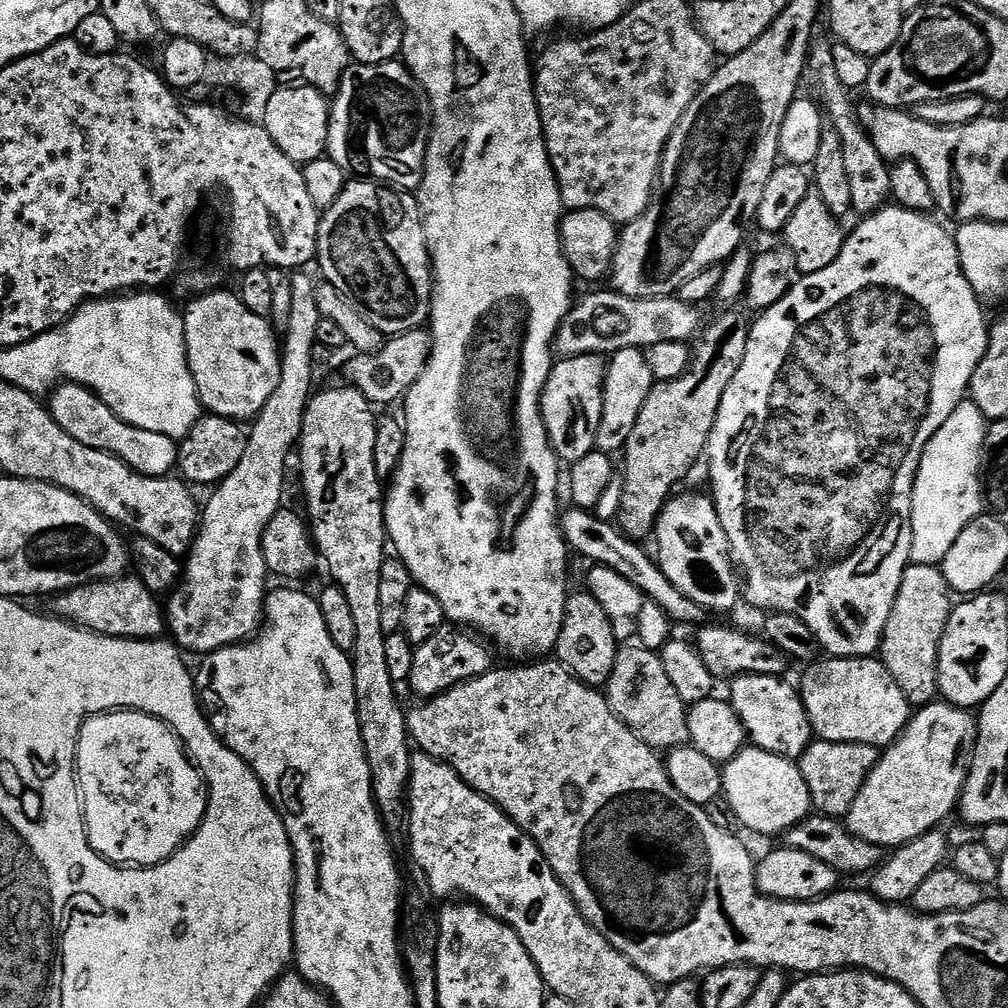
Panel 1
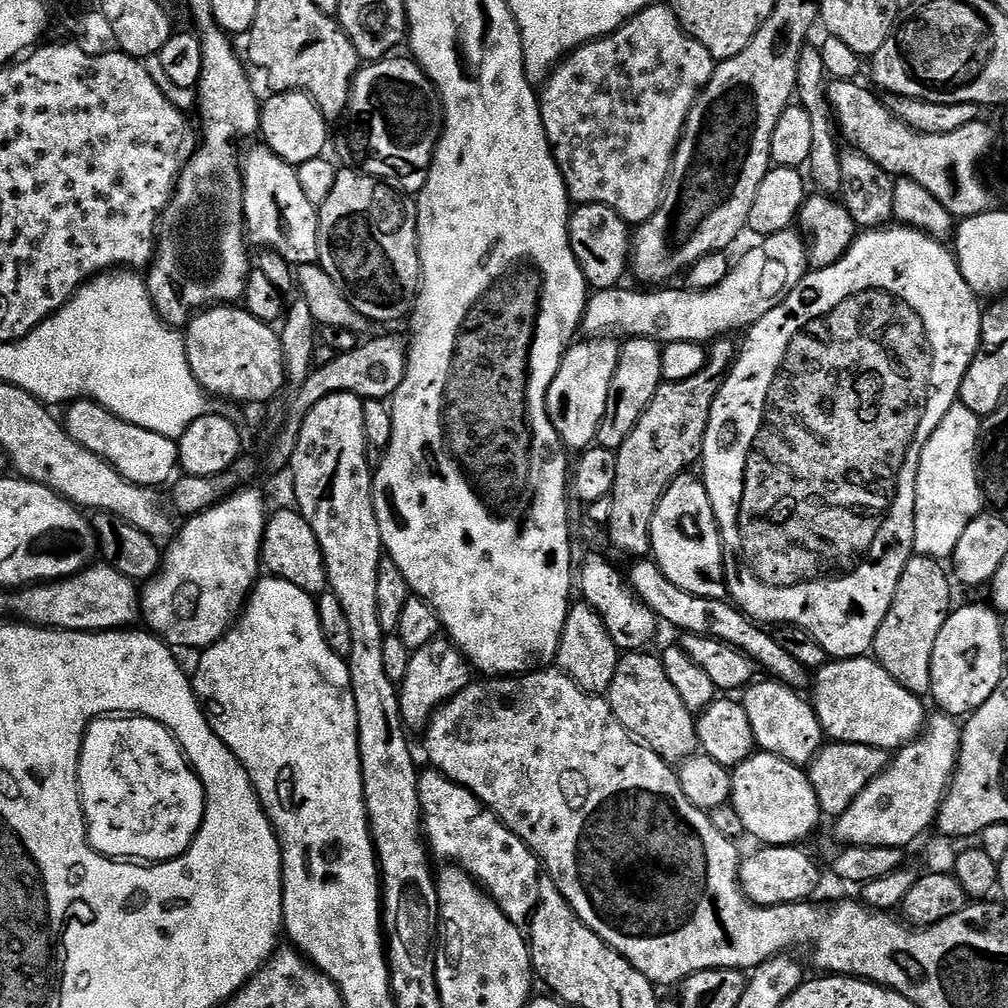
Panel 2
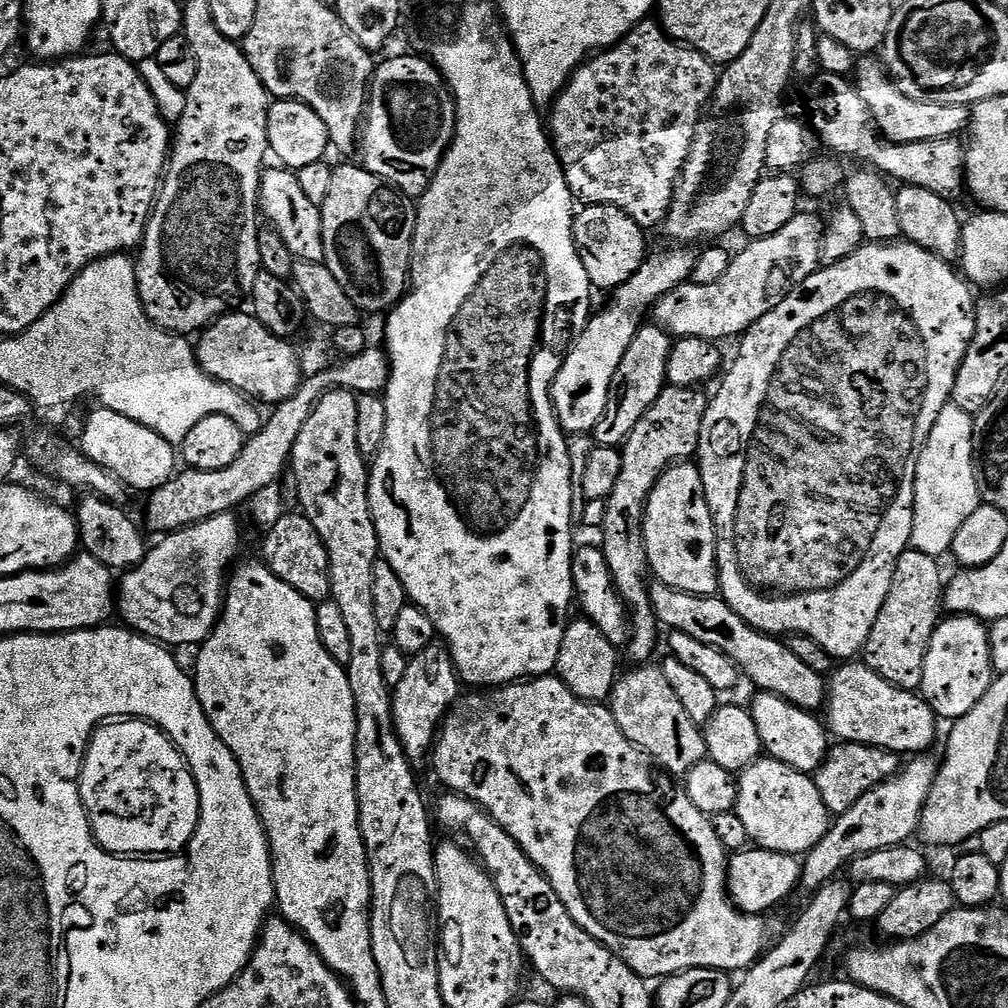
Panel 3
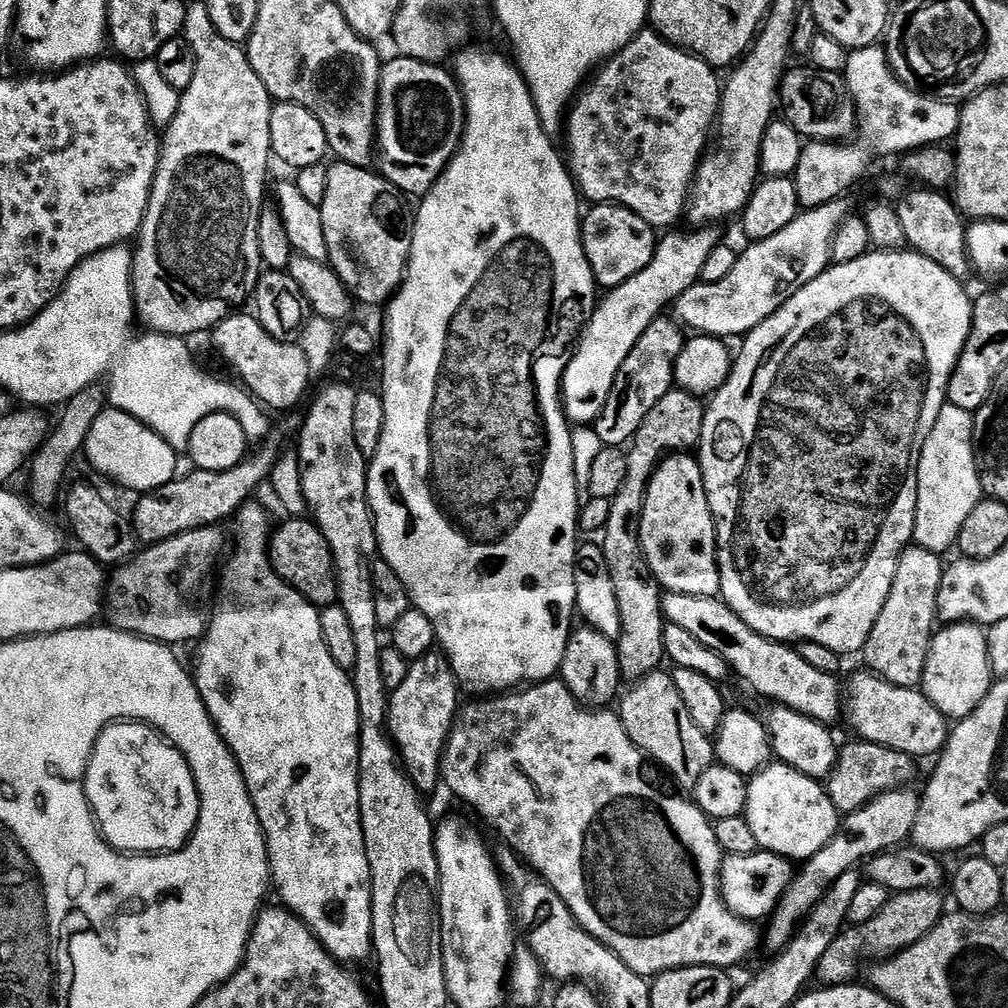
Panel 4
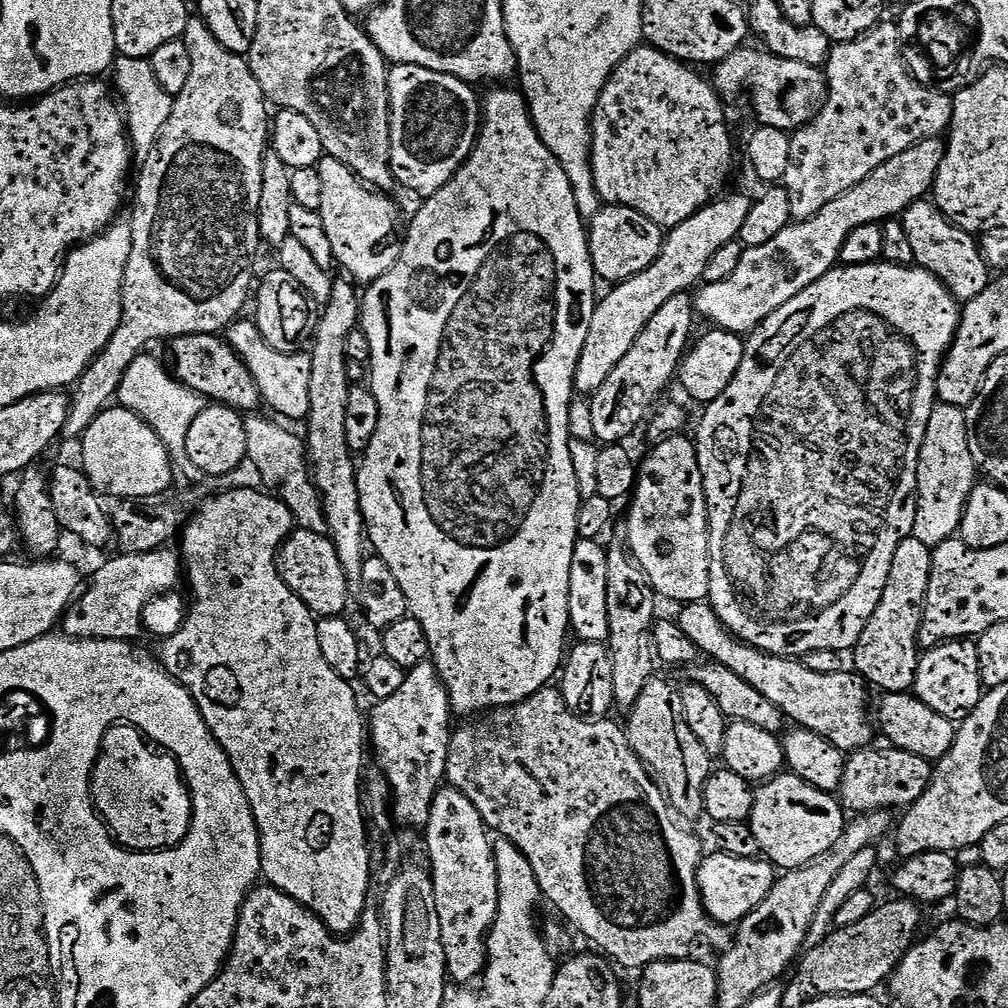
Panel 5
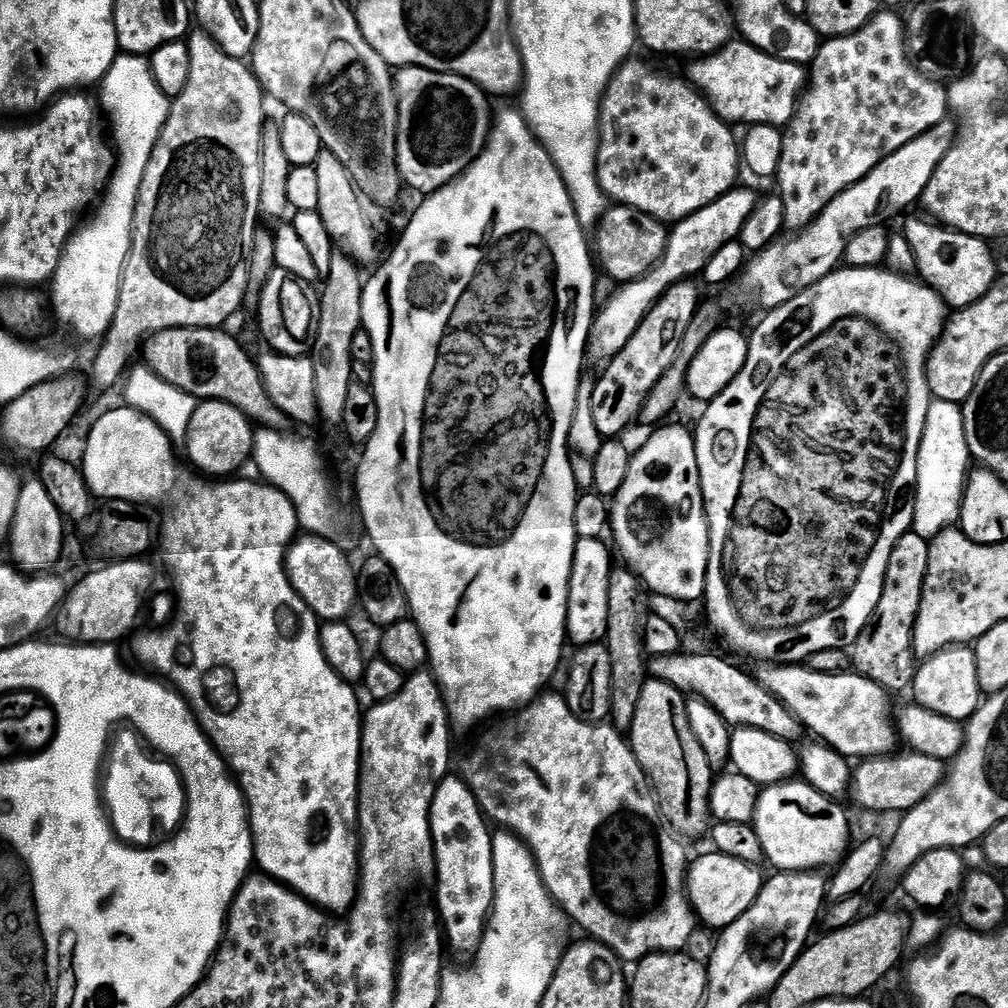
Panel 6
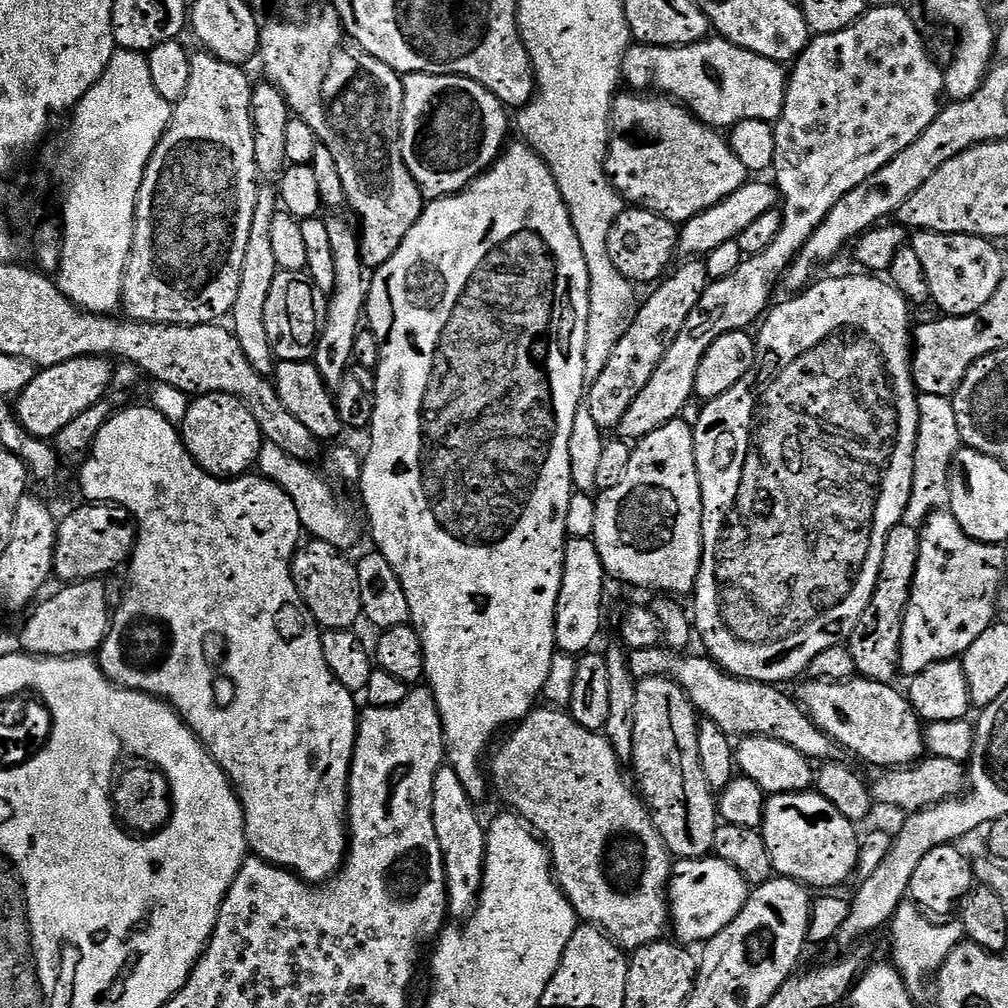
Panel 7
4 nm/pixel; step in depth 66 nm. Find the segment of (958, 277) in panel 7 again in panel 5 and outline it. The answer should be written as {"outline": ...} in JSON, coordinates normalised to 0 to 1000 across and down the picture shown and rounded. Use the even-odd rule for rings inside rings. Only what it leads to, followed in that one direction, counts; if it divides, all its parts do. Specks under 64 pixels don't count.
{"outline":[[[924,197],[908,198],[897,209],[895,217],[899,232],[903,236],[903,244],[907,248],[909,262],[918,266],[923,273],[929,274],[940,287],[945,298],[949,300],[965,298],[970,296],[970,292],[974,292],[974,288],[980,286],[982,267],[976,258],[969,235],[941,220],[929,207]]]}

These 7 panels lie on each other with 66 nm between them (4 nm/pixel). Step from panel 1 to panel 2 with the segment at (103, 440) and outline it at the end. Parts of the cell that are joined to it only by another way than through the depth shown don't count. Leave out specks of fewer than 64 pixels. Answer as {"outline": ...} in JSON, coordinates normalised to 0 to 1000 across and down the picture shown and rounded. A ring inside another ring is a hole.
{"outline":[[[72,397],[64,409],[67,410],[62,413],[62,420],[69,435],[85,442],[85,446],[97,450],[97,454],[109,458],[109,462],[113,462],[121,474],[146,484],[155,484],[159,480],[166,481],[176,471],[179,446],[172,434],[153,431],[153,427],[133,423],[112,409],[105,408],[94,397]]]}

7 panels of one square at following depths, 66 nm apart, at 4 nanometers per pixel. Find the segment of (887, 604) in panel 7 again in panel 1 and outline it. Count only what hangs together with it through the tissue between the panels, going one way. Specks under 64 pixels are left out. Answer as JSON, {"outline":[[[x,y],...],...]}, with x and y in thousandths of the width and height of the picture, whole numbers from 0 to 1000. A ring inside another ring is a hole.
{"outline":[[[902,559],[895,569],[883,613],[879,613],[879,625],[873,634],[871,648],[873,658],[879,661],[883,673],[887,673],[902,699],[916,700],[930,693],[933,685],[931,645],[946,602],[943,593],[938,573],[930,561]]]}

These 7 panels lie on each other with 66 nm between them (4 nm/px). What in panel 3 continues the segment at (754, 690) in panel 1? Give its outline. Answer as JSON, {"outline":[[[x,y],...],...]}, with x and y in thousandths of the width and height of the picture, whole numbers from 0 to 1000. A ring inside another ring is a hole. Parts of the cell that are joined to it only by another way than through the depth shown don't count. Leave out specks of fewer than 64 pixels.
{"outline":[[[751,686],[749,689],[750,691],[744,698],[744,705],[748,712],[748,720],[752,720],[757,745],[765,753],[782,758],[793,766],[803,768],[813,766],[823,745],[822,723],[814,715],[813,719],[809,714],[811,711],[807,707],[788,700],[782,694],[776,693],[775,690],[769,690],[766,687],[755,686]]]}

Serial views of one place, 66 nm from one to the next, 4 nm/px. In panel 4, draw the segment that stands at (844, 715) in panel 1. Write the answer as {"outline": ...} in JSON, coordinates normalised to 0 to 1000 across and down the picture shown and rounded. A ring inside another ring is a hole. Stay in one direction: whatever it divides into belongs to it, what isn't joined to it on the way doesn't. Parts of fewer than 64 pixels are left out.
{"outline":[[[856,669],[839,683],[839,706],[845,709],[845,722],[852,733],[879,740],[906,752],[936,746],[942,729],[941,715],[923,697],[916,686],[879,677],[868,669]]]}

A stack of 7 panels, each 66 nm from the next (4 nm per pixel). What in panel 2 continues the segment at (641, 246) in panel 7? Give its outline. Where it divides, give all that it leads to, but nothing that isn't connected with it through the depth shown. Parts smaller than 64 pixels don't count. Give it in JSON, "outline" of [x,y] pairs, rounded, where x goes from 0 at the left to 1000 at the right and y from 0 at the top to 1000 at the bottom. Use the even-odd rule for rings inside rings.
{"outline":[[[577,202],[566,207],[563,216],[563,235],[569,256],[581,276],[584,287],[610,286],[625,270],[628,227],[605,204]]]}

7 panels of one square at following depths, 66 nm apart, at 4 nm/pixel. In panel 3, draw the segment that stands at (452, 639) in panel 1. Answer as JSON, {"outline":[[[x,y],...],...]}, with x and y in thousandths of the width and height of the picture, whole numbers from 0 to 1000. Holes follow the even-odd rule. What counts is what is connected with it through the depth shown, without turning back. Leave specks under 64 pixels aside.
{"outline":[[[439,638],[428,639],[423,645],[419,645],[414,651],[406,654],[403,673],[399,673],[399,677],[395,677],[395,681],[389,687],[389,711],[393,717],[393,727],[406,754],[416,756],[421,749],[422,753],[430,745],[435,733],[435,723],[439,719],[441,710],[444,709],[457,687],[458,676],[452,669],[448,650],[445,649]]]}

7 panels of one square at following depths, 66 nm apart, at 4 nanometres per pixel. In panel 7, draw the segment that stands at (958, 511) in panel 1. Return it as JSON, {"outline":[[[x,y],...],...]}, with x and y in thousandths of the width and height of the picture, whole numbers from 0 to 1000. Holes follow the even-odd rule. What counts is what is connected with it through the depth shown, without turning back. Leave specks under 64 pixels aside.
{"outline":[[[914,392],[911,397],[913,422],[909,432],[909,457],[905,474],[903,498],[897,507],[896,519],[912,525],[922,512],[941,499],[940,482],[944,455],[954,443],[950,419],[946,415],[946,403],[939,393]]]}

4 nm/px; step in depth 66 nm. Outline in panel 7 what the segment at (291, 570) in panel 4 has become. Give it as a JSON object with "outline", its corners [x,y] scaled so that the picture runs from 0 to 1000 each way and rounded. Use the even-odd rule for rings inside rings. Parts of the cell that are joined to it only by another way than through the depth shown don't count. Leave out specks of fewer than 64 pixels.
{"outline":[[[307,535],[305,539],[290,553],[290,572],[300,597],[318,624],[352,624],[353,614],[356,616],[359,611],[359,593],[355,589],[352,559],[348,555],[345,557],[338,545],[323,538]]]}

